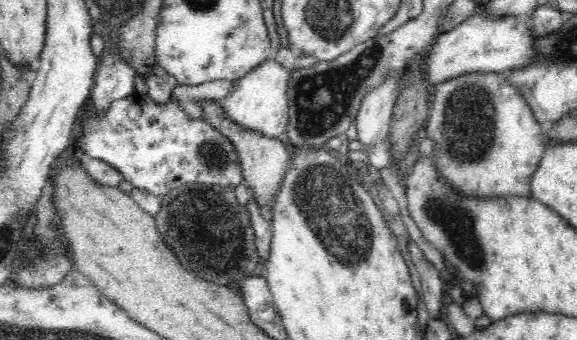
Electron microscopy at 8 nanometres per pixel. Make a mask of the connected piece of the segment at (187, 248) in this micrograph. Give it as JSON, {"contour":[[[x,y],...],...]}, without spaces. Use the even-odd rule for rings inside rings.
{"contour":[[[184,184],[159,198],[160,207],[155,213],[155,226],[159,237],[174,252],[181,264],[189,271],[194,271],[198,277],[213,283],[233,288],[236,281],[254,275],[258,265],[259,255],[256,253],[256,236],[250,223],[250,212],[247,206],[242,206],[236,198],[236,193],[230,188],[207,186],[206,184]]]}

